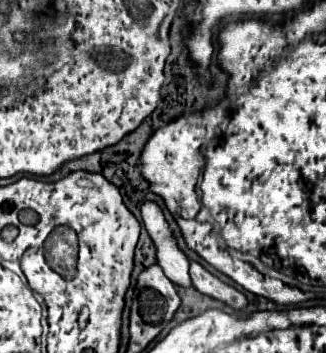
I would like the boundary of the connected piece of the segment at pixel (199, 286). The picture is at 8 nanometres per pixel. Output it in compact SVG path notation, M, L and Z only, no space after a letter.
M191 263L191 279L193 279L193 287L199 293L213 297L237 311L247 307L247 299L243 293L239 293L235 287L229 287L227 283L219 281L215 275L211 275L207 269L203 269L199 263Z

